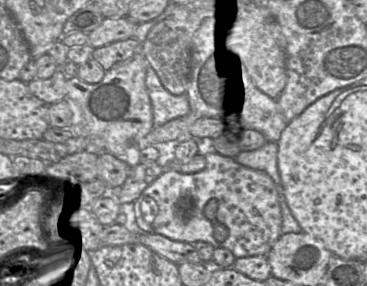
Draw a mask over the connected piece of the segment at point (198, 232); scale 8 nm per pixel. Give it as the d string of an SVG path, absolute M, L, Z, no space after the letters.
M203 148L206 167L194 174L165 169L133 203L136 224L141 233L157 234L170 240L194 244L205 242L214 248L230 250L236 258L267 255L281 232L280 190L263 171L245 167L234 158Z

